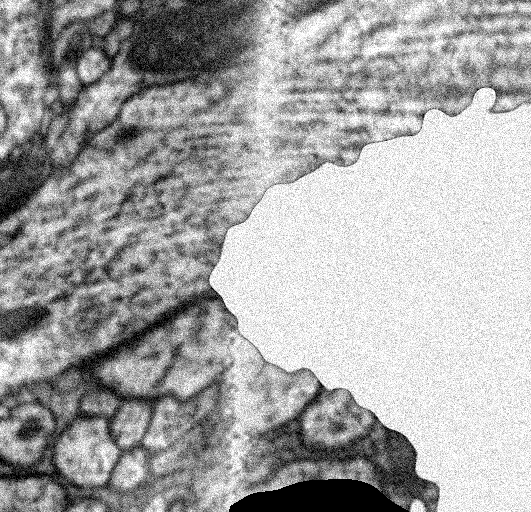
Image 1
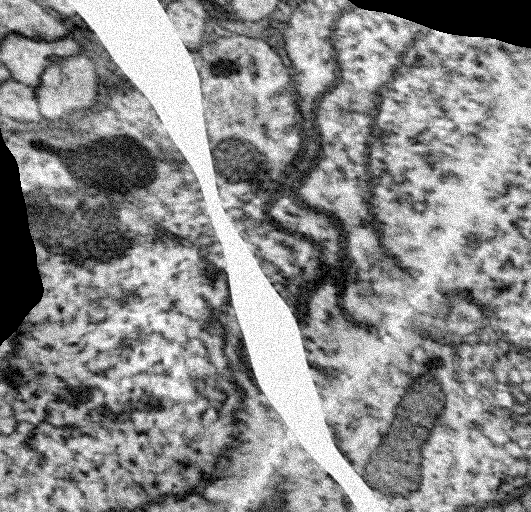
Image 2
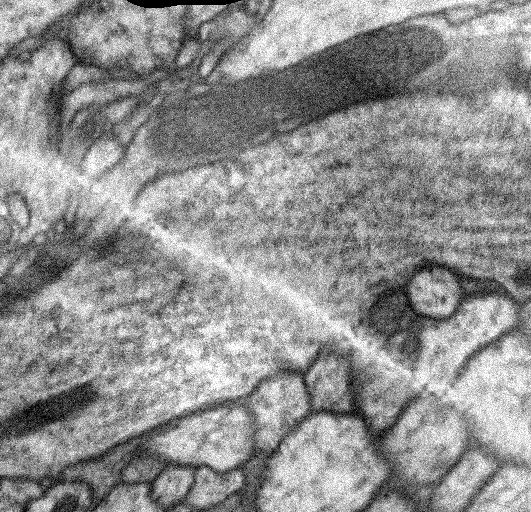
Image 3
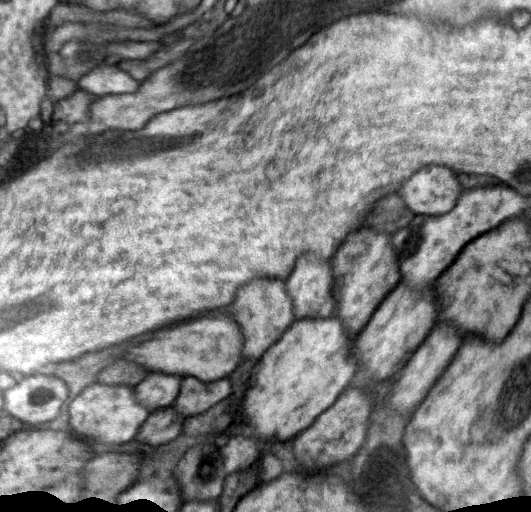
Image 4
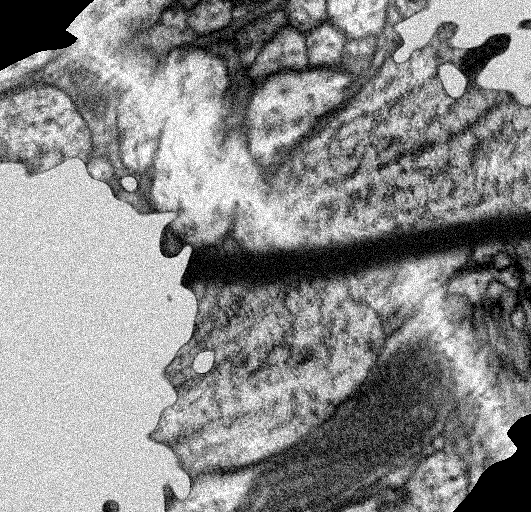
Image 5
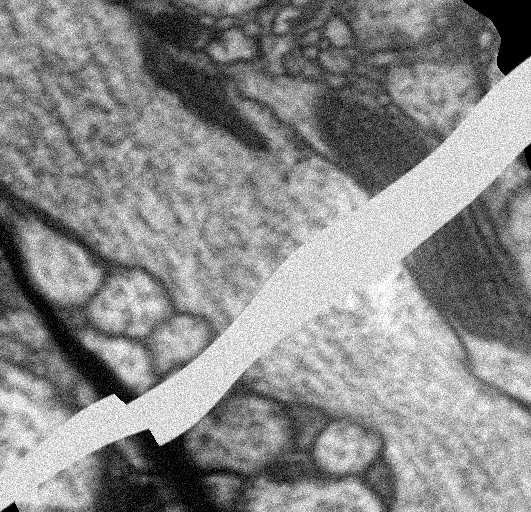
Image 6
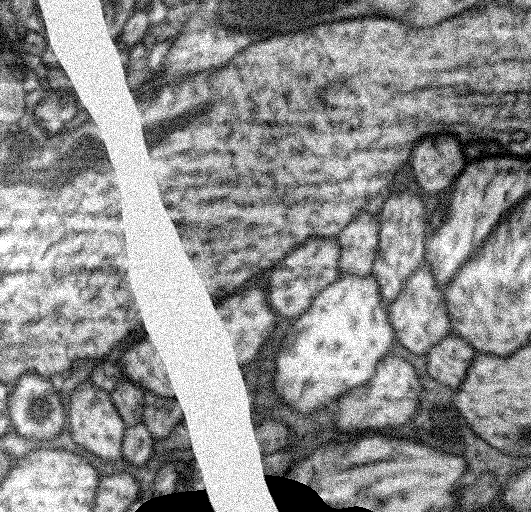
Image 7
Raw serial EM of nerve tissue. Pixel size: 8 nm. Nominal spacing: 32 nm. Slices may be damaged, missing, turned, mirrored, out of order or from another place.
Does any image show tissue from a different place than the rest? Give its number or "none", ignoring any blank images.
2

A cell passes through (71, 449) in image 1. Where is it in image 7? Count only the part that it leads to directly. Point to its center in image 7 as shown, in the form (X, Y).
(97, 421)

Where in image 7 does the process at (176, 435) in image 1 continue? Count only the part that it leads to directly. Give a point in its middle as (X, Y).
(159, 416)

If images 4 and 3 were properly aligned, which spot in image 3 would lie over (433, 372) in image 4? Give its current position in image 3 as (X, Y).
(477, 483)

